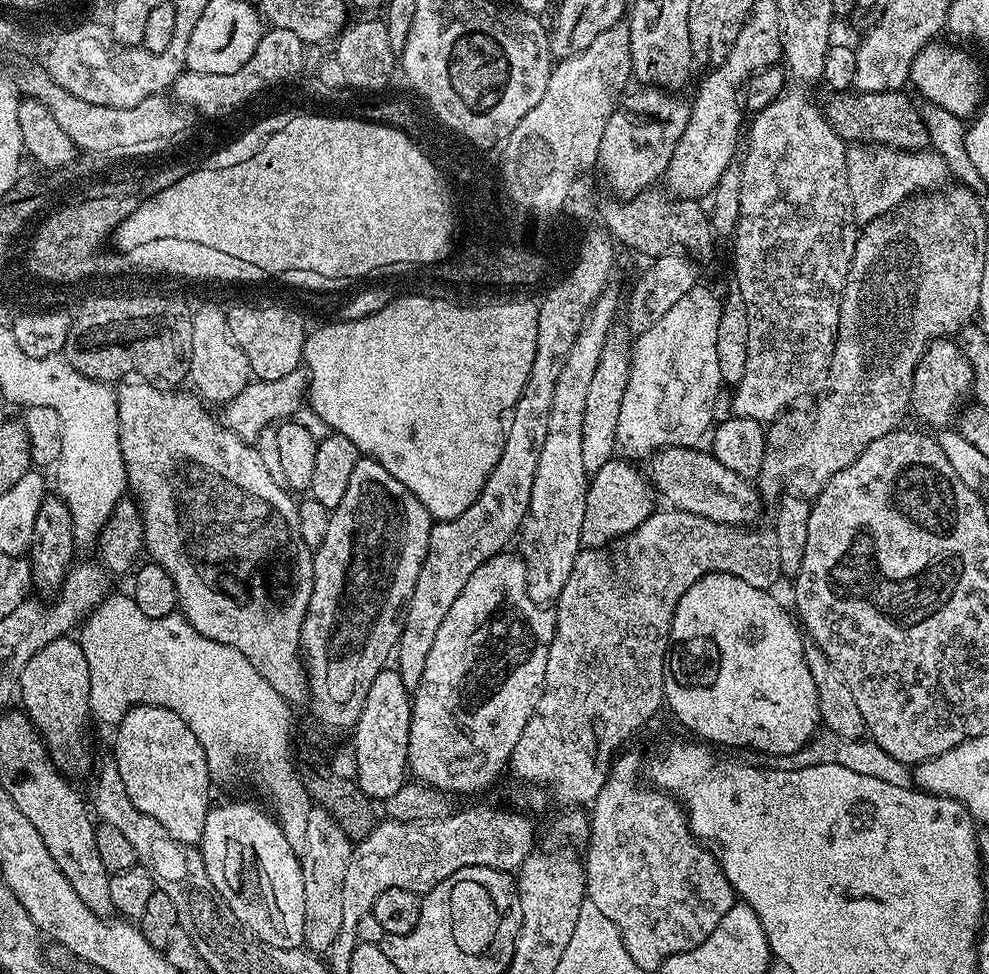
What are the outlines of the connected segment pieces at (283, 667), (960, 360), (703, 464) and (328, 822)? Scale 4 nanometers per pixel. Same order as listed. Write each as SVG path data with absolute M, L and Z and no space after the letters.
M125 383L124 389L119 389L119 404L117 406L118 426L120 427L120 442L122 458L125 460L125 474L127 487L139 507L140 521L144 525L144 545L151 559L162 565L166 574L174 578L176 598L179 611L185 620L206 638L214 642L222 642L222 646L234 646L238 654L246 654L250 658L250 666L282 694L282 698L289 706L303 705L308 695L308 673L304 671L304 658L300 651L300 635L302 622L310 604L310 590L312 589L312 553L313 549L302 542L302 530L298 530L297 501L290 495L289 489L272 472L265 467L265 463L258 456L258 450L249 441L237 436L214 415L211 416L203 403L195 404L184 396L175 396L172 392L163 392L160 388L151 388L151 383Z
M952 338L936 339L926 348L914 370L910 408L928 424L948 426L957 419L958 413L965 403L964 395L967 397L971 390L970 362L966 362L966 354L962 354L959 343Z
M696 446L659 449L646 467L646 476L653 489L659 495L661 492L677 512L689 512L719 524L755 525L752 523L760 516L760 496L752 489L753 485L734 474L730 466L722 466L711 451L700 450Z
M313 806L306 821L306 850L299 853L302 866L302 894L306 898L304 944L313 954L326 954L342 930L342 881L354 842L324 808Z

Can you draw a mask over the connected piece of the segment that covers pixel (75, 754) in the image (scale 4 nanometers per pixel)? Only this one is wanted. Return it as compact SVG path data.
M68 634L38 650L21 672L19 703L44 739L44 745L48 747L48 753L57 768L72 778L82 775L92 764L84 734L84 727L90 721L89 694L90 666L86 666L86 654L82 654L79 639Z

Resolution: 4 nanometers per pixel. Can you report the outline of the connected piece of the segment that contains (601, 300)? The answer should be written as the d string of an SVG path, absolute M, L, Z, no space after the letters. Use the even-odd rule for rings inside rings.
M605 288L586 314L578 330L578 338L574 338L574 346L570 346L570 354L566 356L566 366L562 366L562 374L558 374L558 382L554 382L554 398L550 402L550 418L546 422L546 442L542 442L542 450L538 454L538 470L534 472L534 486L530 490L530 506L518 533L518 555L526 566L526 590L535 604L548 606L560 597L562 586L566 586L566 578L570 578L570 570L574 570L576 555L582 550L582 518L586 515L590 479L586 466L582 466L582 417L586 411L586 394L590 391L594 370L598 370L598 358L602 358L606 338L617 323L616 311L622 308L622 296L620 298L614 288Z

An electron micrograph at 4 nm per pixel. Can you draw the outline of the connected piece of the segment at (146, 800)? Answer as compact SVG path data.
M137 704L120 719L115 732L114 763L130 802L142 814L162 822L178 842L199 845L210 807L208 791L214 787L202 742L194 738L190 726L174 710L157 704Z

